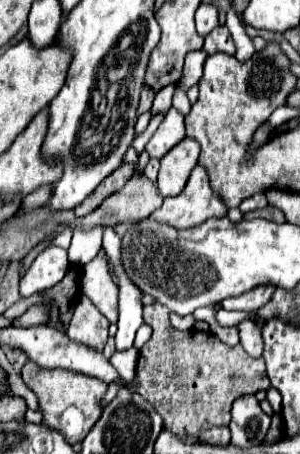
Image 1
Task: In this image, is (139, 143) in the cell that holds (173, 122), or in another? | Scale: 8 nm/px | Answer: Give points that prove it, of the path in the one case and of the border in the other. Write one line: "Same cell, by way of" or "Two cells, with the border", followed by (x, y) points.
Two cells, with the border (146, 150), (148, 141), (152, 139), (156, 129), (160, 127), (160, 123), (164, 120), (165, 115)

